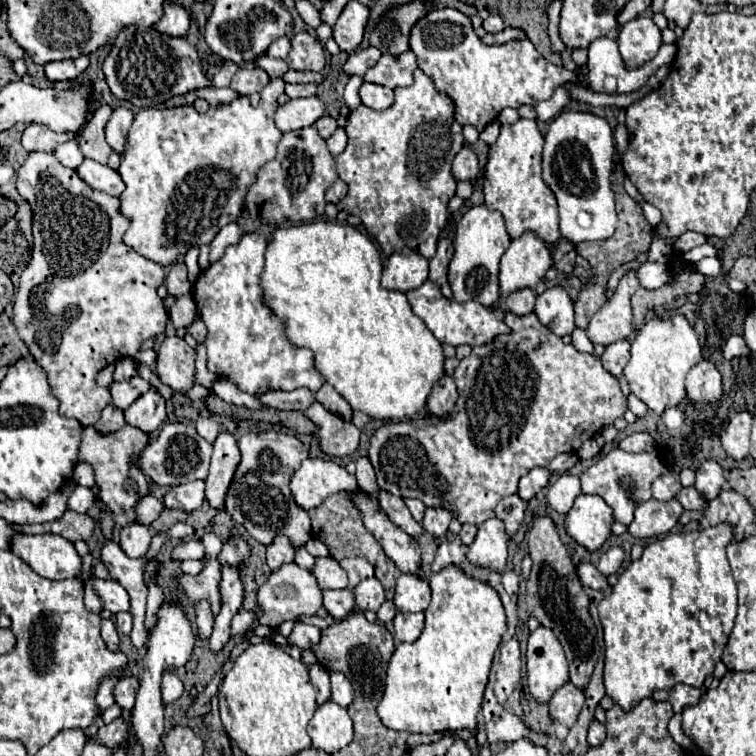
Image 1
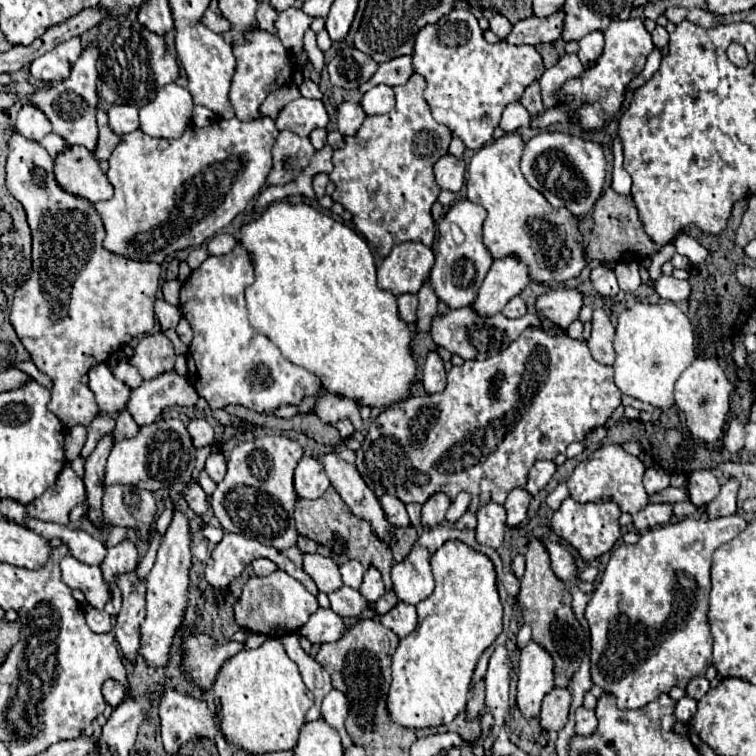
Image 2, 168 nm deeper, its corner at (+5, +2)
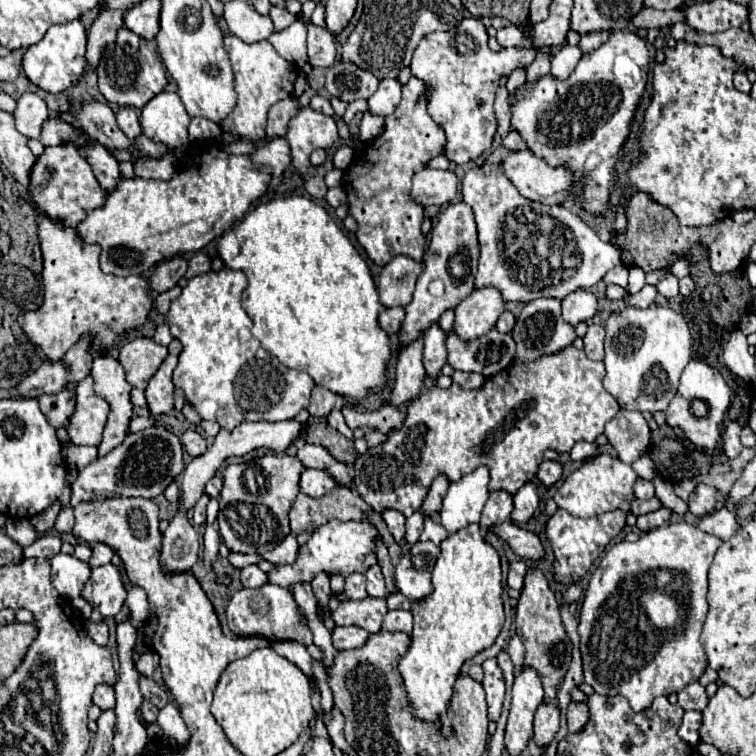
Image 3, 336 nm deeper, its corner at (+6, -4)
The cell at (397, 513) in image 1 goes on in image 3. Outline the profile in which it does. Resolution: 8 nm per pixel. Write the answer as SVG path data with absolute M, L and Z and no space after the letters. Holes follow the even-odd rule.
M385 510L383 520L385 520L389 532L393 534L395 542L401 542L403 536L405 536L405 516L401 512L397 512L397 510Z

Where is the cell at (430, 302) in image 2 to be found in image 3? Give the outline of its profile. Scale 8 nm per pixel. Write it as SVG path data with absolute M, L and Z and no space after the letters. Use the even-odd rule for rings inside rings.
M423 338L415 340L413 344L409 344L401 350L397 370L395 370L395 384L389 394L391 406L407 404L419 396L423 378L425 378L421 350L423 350Z

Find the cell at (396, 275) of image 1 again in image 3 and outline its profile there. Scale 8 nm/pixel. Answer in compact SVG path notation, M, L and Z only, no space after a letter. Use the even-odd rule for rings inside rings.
M395 256L389 264L383 266L379 276L379 300L385 308L407 306L411 302L415 280L421 274L423 264L415 262L407 256Z

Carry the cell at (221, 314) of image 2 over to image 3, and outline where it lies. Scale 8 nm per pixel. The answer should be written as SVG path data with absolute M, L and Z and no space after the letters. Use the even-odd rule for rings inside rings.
M223 268L219 272L207 272L203 276L195 276L181 290L181 296L171 302L171 310L165 316L173 338L183 344L179 354L179 364L173 370L173 384L185 392L185 400L195 408L195 412L203 420L219 422L221 428L233 430L243 420L259 422L279 422L295 418L303 408L309 406L309 394L315 386L313 378L303 370L291 370L283 366L277 358L265 352L251 336L251 318L241 306L241 294L247 288L247 278L241 270Z

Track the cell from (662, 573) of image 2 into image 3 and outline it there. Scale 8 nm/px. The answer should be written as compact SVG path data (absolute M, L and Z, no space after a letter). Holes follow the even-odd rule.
M677 522L677 524L665 524L665 526L659 526L651 532L645 532L635 542L623 540L619 544L613 544L605 552L605 556L601 558L599 566L595 568L595 572L589 580L589 586L585 590L585 600L581 606L581 614L579 614L579 636L581 636L579 648L581 648L581 656L583 656L583 680L585 680L585 684L591 684L597 694L609 694L609 696L621 694L629 700L633 712L643 712L651 706L651 702L657 696L669 696L673 692L681 692L687 684L699 680L699 676L707 668L707 656L705 656L705 650L699 642L699 634L701 634L703 622L707 616L707 600L705 600L705 596L707 596L707 570L709 570L713 556L715 556L719 546L721 546L721 540L717 536L701 532L695 524Z

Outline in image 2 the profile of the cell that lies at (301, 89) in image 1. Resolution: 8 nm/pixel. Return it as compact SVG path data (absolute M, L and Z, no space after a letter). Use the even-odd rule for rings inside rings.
M306 78L306 80L300 84L300 94L306 96L306 98L322 98L322 92L320 92L318 84L314 84L310 78Z

